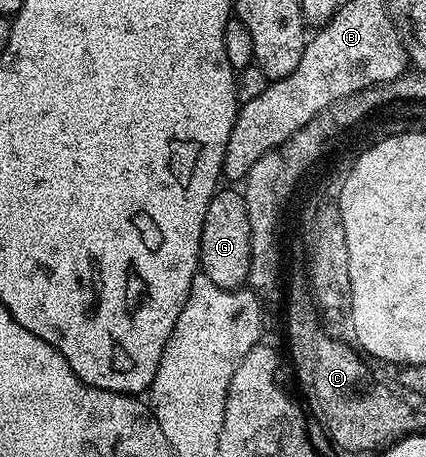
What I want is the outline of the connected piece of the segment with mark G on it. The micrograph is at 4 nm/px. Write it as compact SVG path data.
M224 187L216 191L209 202L209 210L205 214L205 222L201 230L201 250L199 263L202 275L213 278L217 286L222 288L241 288L247 284L249 274L249 214L243 201L242 191Z

